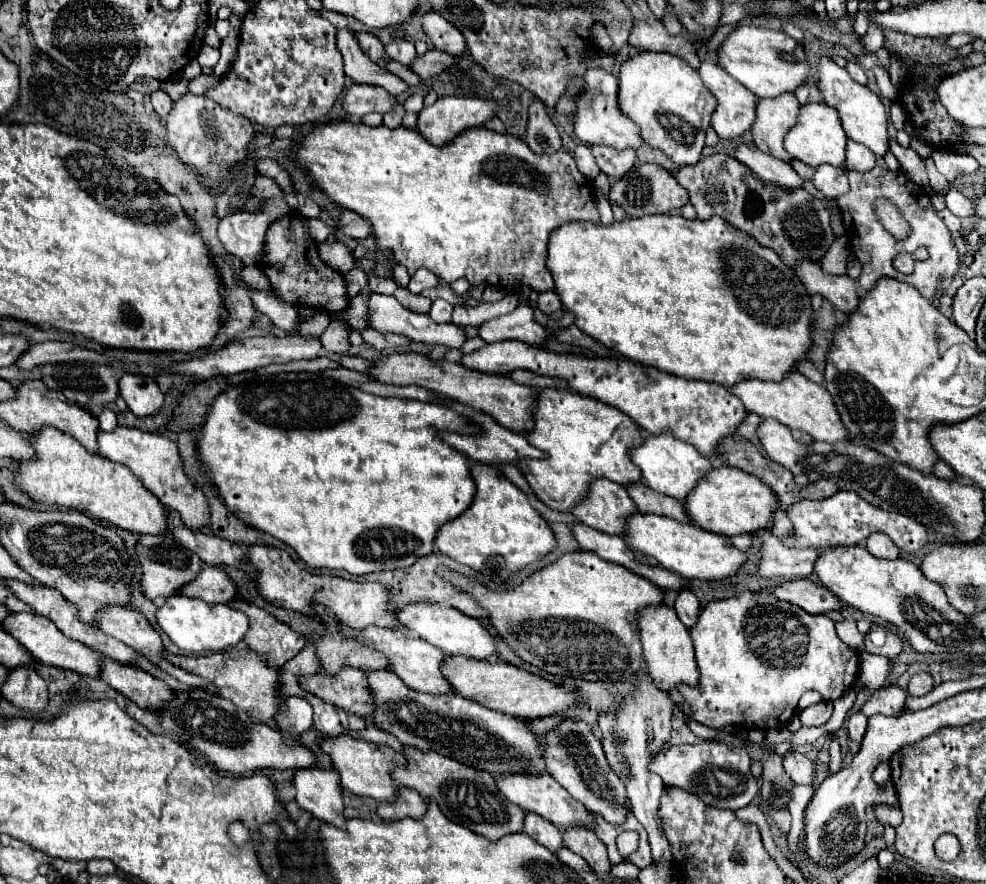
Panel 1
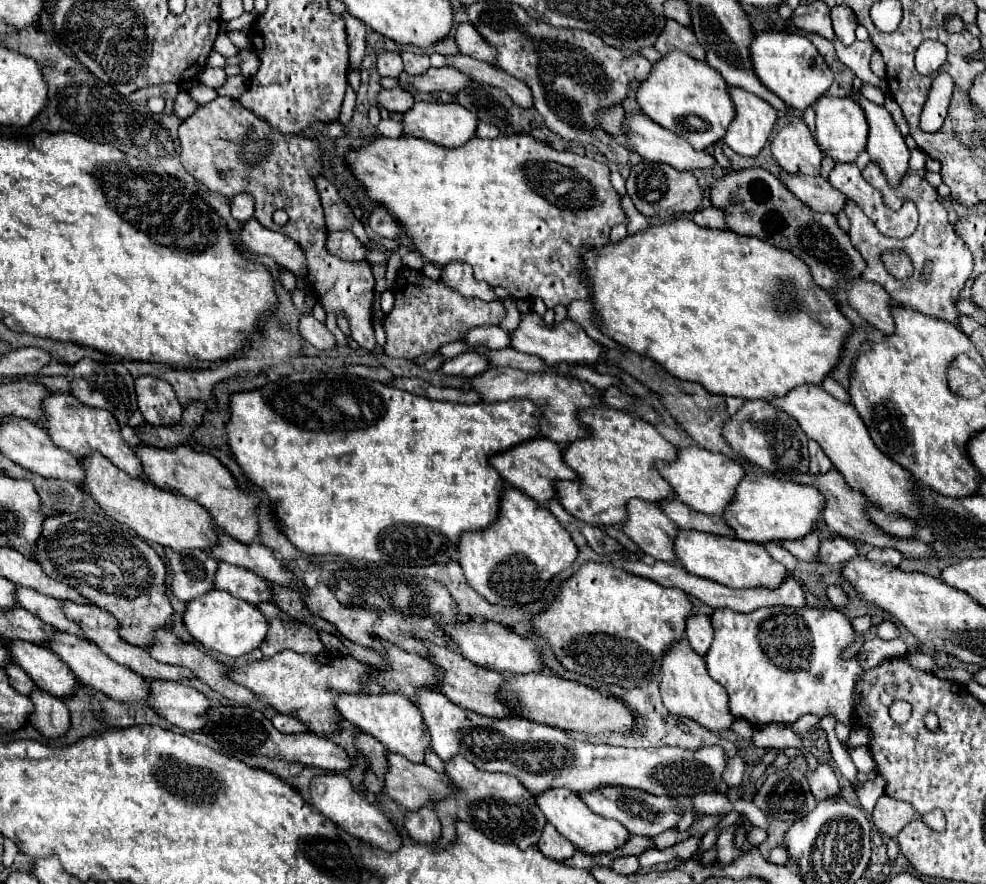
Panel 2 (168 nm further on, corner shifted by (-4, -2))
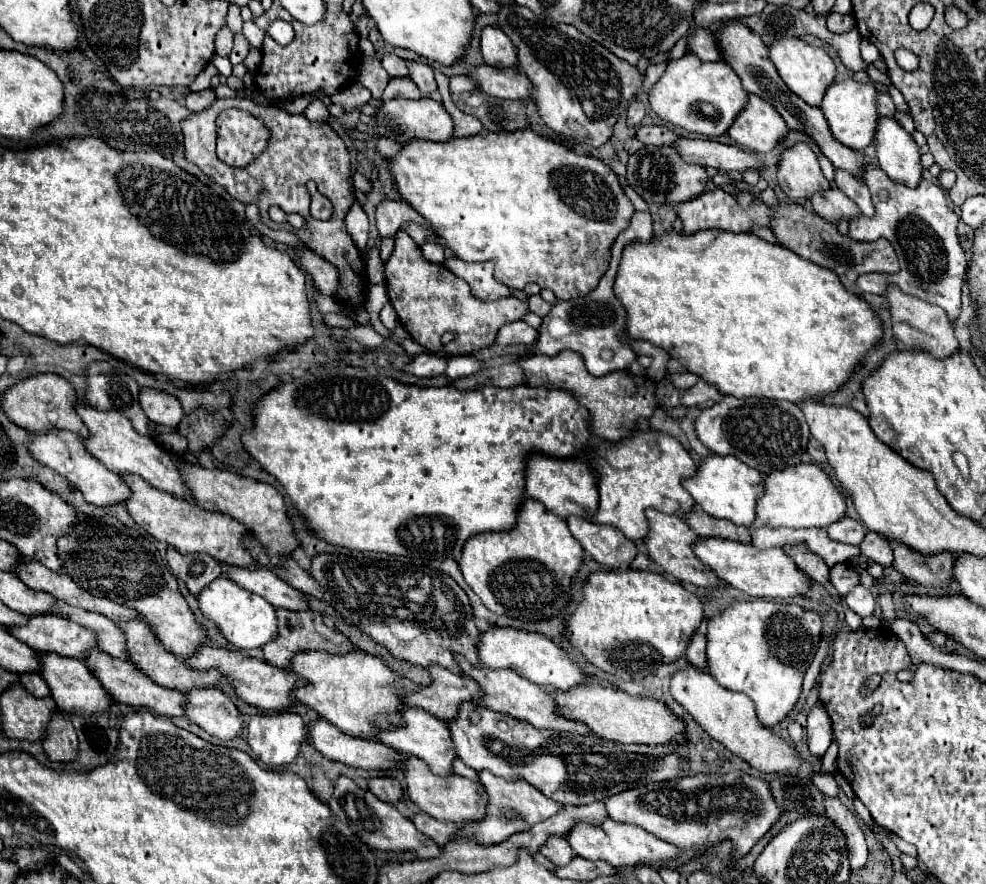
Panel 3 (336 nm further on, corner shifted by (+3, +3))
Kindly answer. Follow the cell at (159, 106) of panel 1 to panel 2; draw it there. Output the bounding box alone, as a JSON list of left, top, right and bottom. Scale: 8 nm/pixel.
[174,93,196,119]

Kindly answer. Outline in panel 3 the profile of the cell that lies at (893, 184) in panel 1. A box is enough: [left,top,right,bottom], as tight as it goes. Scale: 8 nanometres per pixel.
[849,166,967,320]

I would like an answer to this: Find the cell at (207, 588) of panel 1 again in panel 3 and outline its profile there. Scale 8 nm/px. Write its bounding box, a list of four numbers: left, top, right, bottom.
[227,566,309,612]

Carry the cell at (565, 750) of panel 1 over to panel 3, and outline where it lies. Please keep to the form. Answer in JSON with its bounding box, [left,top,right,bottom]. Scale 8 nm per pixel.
[605,770,785,860]

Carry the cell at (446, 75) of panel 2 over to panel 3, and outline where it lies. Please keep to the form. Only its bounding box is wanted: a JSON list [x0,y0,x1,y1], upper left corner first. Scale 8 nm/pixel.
[471,64,533,100]

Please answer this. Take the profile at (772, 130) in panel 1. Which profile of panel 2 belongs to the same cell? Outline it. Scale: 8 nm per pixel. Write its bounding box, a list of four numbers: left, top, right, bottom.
[770,117,820,175]

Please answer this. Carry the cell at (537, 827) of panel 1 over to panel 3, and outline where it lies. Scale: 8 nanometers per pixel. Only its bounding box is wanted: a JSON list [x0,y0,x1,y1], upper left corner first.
[539,838,575,866]

